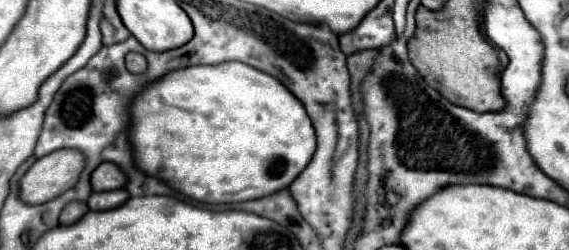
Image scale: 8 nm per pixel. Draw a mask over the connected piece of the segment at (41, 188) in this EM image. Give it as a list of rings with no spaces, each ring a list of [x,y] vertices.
[[[57,150],[39,158],[19,182],[19,198],[25,204],[45,204],[73,188],[83,170],[83,154],[77,150]]]

